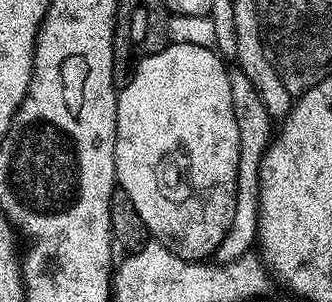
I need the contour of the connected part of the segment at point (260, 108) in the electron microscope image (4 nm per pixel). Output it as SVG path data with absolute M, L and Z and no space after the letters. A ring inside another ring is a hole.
M238 67L229 72L229 95L233 95L233 119L237 119L237 135L239 136L239 163L235 180L235 210L229 231L225 239L216 247L213 257L216 262L236 261L252 252L259 233L259 165L268 145L272 144L273 118L265 109L258 94L257 87L249 81Z

